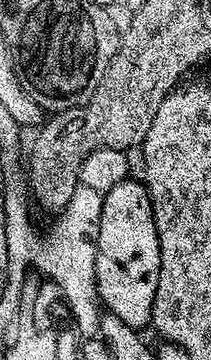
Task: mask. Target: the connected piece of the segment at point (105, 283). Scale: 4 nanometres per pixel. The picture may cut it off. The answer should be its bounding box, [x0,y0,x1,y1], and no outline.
[96,178,160,329]

